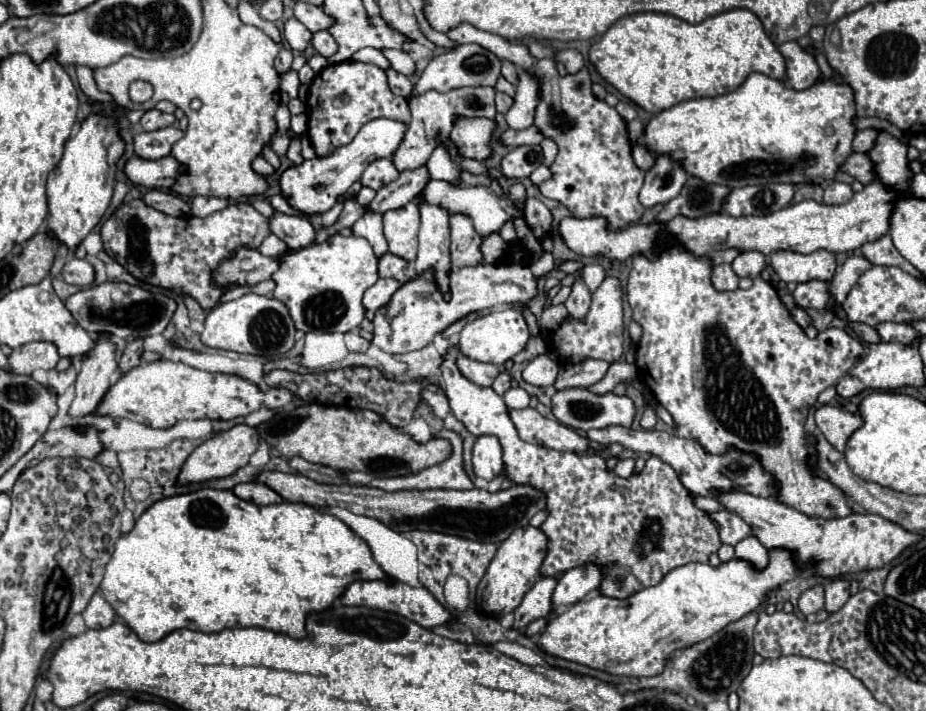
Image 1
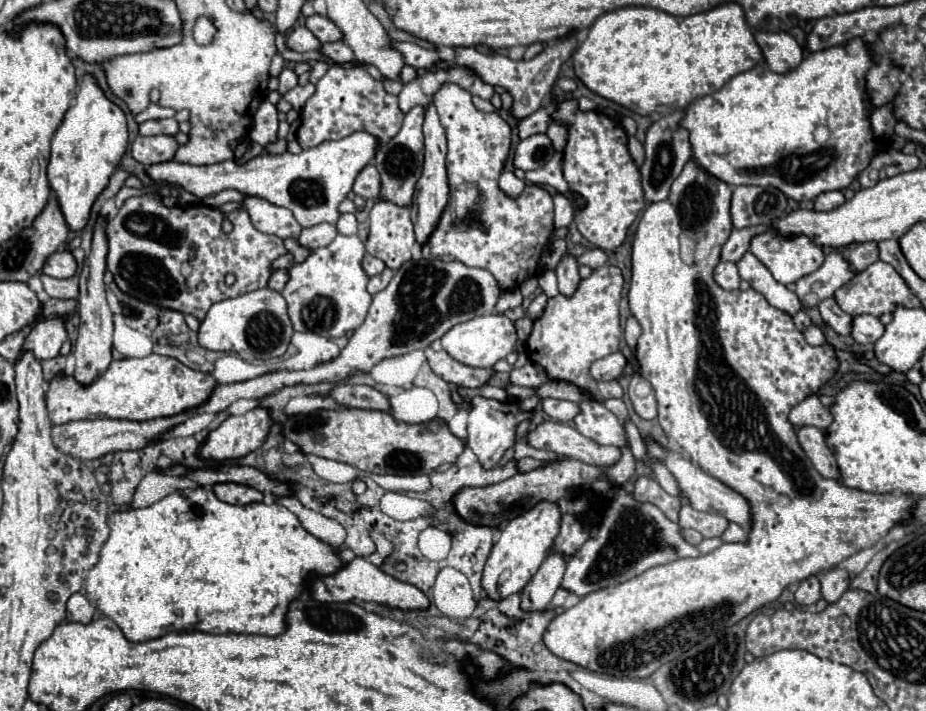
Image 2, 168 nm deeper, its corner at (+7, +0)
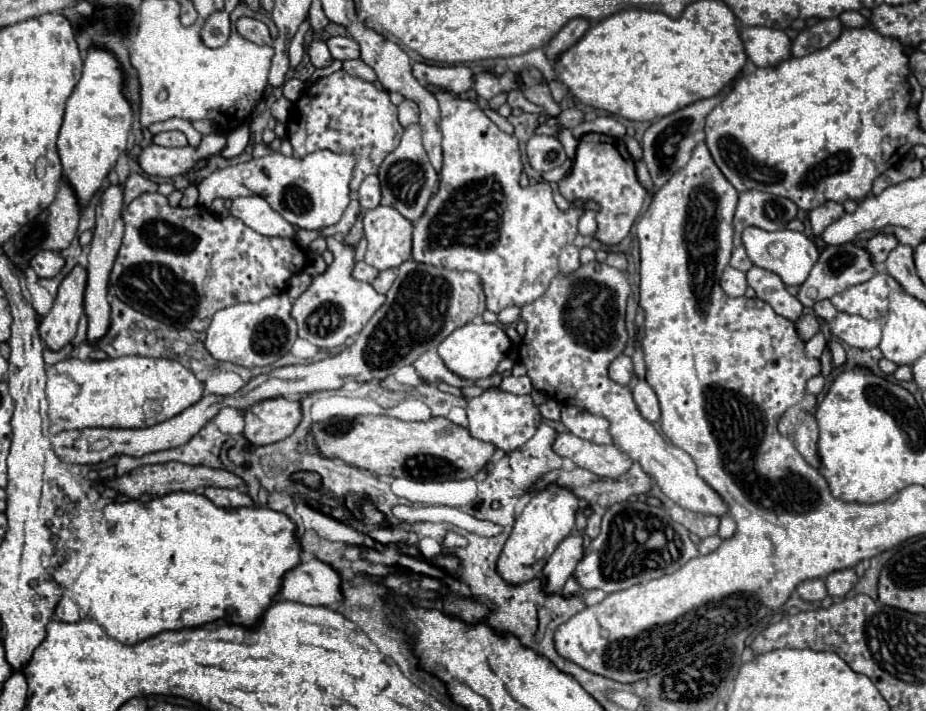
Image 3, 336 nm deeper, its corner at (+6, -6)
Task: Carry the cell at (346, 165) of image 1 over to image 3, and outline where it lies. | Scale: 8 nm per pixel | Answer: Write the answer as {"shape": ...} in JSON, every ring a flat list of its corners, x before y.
{"shape":[[315,151,303,159,285,157,281,153,271,153,261,159,251,159,247,163,231,165,225,169,213,171,209,177,197,183,199,205,209,207,215,199,237,199,259,195,283,215,291,225,307,231,317,231,335,225,343,211,349,205,349,183,353,169,357,165,357,155,353,153,333,153,333,151]]}

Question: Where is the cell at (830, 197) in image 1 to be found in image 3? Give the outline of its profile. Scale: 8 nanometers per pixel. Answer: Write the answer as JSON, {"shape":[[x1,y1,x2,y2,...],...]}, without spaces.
{"shape":[[827,201,823,205,819,205,817,209,813,209,809,213,809,221,811,221,811,227,813,227,813,233,819,237,823,233,823,229,827,225,831,225,831,221,839,219,843,215,843,205,841,203,835,203,835,201]]}

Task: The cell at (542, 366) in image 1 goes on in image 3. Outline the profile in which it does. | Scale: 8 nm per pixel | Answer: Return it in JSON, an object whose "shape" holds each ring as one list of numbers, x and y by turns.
{"shape":[[509,375,509,377,503,379,499,389,509,391,509,393,517,393,517,395,529,395,533,391,533,383,531,383,531,379,527,375,523,375,523,377]]}

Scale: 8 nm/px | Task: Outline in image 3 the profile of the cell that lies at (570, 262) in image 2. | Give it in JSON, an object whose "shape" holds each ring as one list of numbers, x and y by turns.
{"shape":[[567,245,559,255,559,269,563,275,569,275,579,269,579,249,575,245]]}

